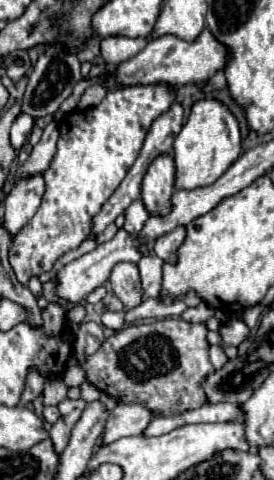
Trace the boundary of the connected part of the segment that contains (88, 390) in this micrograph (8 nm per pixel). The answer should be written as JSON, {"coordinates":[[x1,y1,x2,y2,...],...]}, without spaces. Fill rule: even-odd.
{"coordinates":[[87,381,82,383,82,385,80,386,80,390,81,398,88,403,98,400,101,394,101,391,99,391,96,387,94,387,94,385]]}

